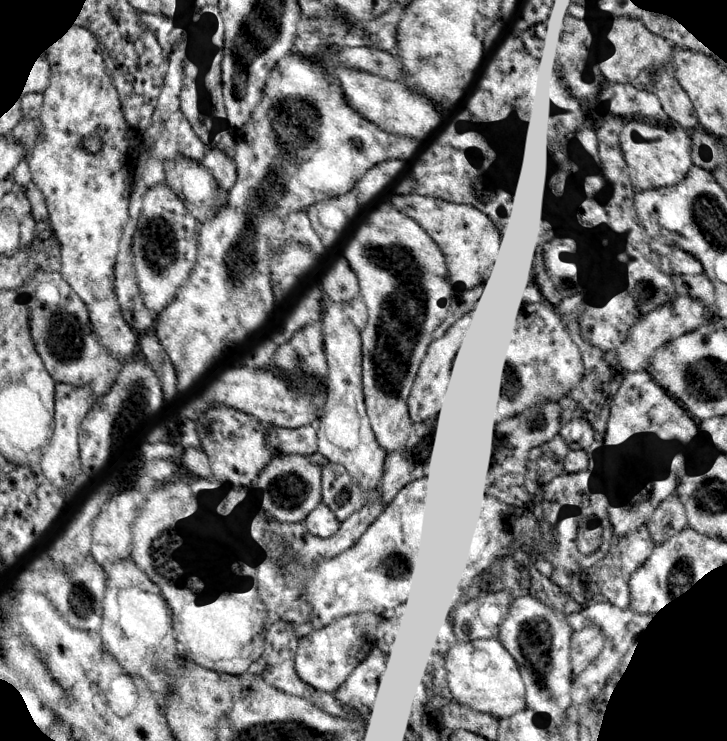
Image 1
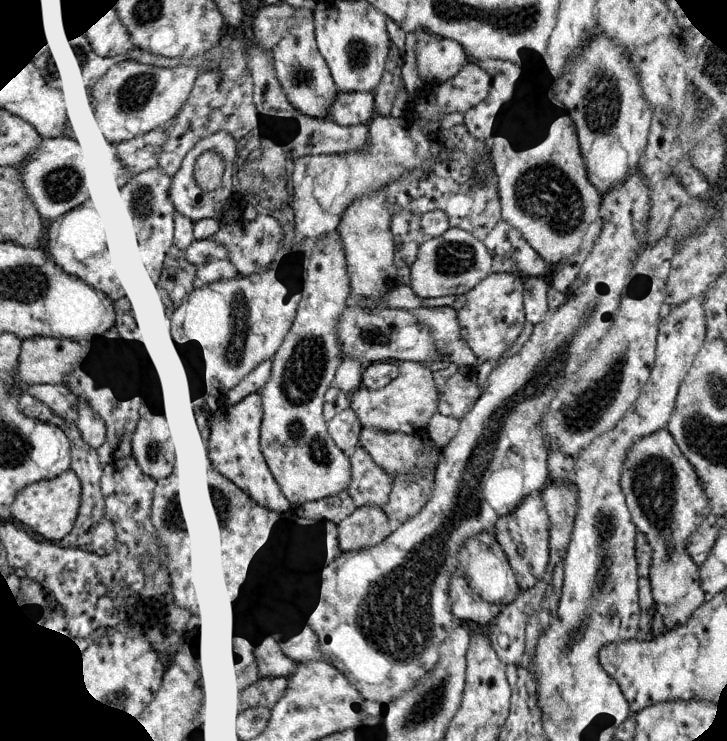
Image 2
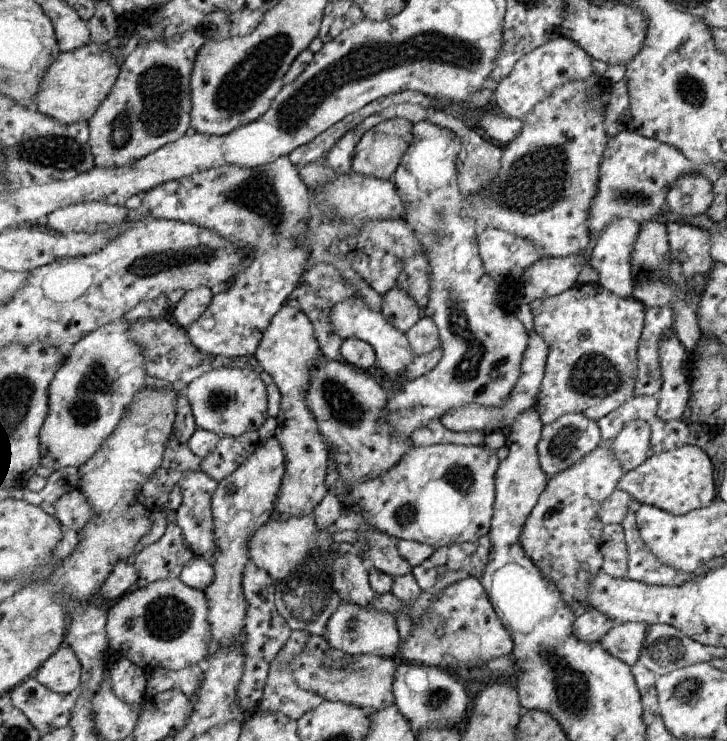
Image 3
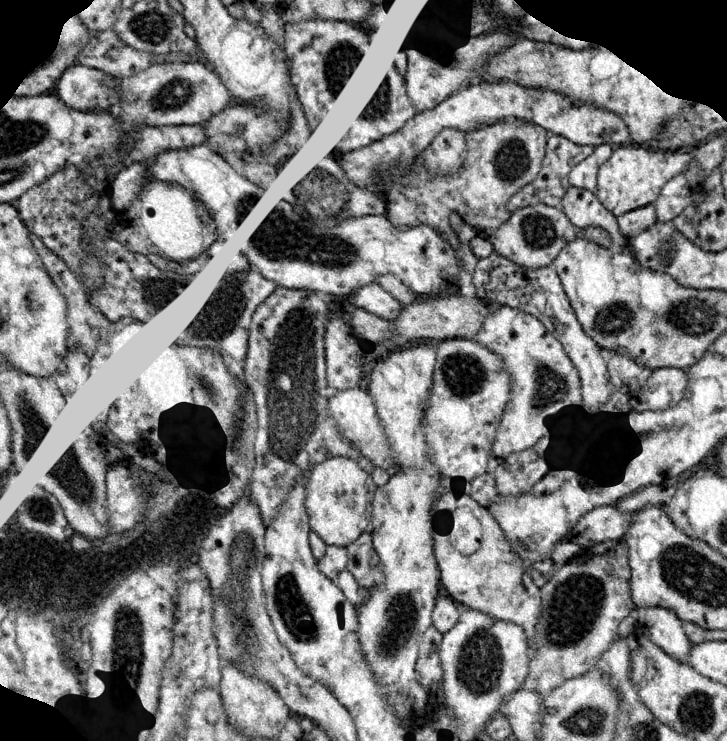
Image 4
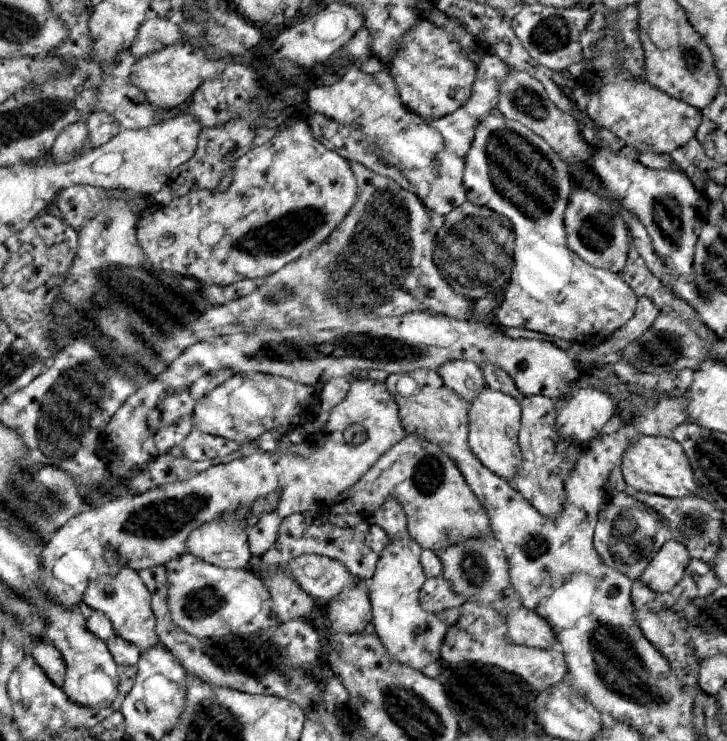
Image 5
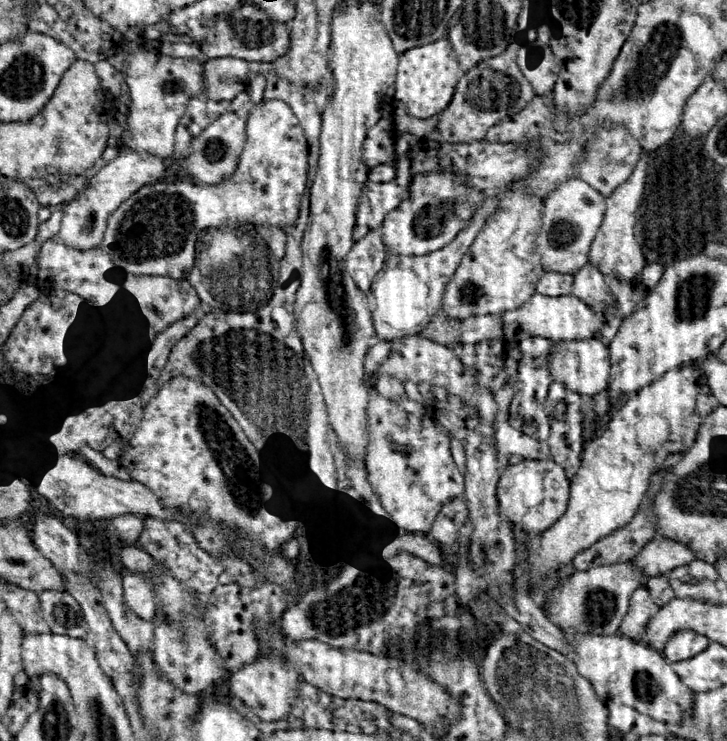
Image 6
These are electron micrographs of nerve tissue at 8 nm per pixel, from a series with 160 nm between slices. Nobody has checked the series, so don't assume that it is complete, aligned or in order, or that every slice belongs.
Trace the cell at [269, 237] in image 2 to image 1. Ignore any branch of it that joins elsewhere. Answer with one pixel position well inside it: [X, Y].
[545, 461]

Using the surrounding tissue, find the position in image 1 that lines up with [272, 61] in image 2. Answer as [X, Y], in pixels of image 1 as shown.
[559, 639]

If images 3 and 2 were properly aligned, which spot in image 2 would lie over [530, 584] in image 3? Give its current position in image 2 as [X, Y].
[82, 321]

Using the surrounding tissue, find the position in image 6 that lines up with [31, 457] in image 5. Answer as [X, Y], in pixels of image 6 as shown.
[482, 693]

